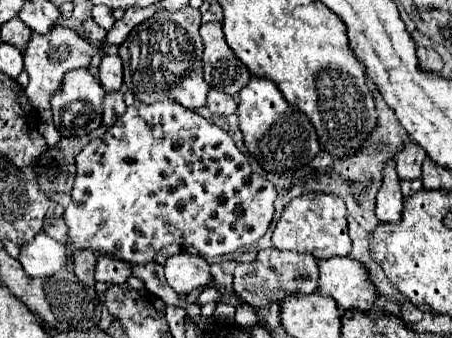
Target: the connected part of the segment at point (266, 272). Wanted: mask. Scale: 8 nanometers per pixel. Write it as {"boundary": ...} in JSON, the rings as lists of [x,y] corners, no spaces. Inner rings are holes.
{"boundary":[[[269,247],[259,251],[255,261],[239,263],[233,275],[235,275],[233,289],[237,291],[237,295],[253,307],[265,307],[271,303],[281,303],[291,293],[313,293],[317,289],[319,269],[311,253],[291,253]]]}

